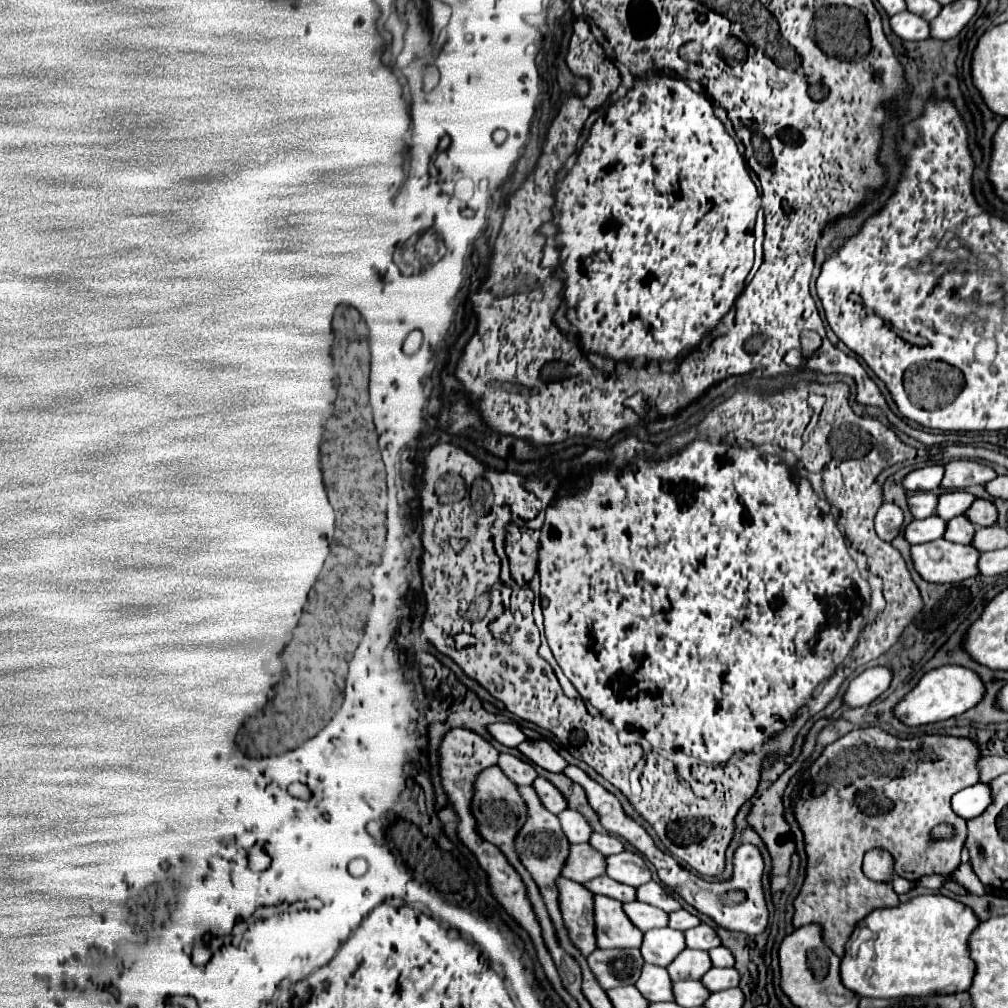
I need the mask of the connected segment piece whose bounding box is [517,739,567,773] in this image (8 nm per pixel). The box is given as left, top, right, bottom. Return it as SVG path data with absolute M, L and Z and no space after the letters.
M523 741L519 747L519 753L523 753L533 765L553 771L553 773L561 773L567 767L567 761L547 743L547 741Z

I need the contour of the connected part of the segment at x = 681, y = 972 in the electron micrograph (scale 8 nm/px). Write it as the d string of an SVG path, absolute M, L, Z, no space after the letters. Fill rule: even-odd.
M685 949L681 951L669 965L669 977L673 981L683 981L683 979L701 979L705 971L711 969L709 955L705 951L695 951L695 949Z

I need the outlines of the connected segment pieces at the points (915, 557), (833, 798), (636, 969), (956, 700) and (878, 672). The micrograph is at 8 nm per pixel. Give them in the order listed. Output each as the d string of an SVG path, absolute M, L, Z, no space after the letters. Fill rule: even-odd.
M935 539L931 543L911 545L913 569L929 583L959 583L979 575L979 553L971 545Z
M877 727L855 729L827 745L823 753L809 765L799 783L799 791L793 793L793 815L803 833L803 845L807 853L805 881L793 899L793 927L797 929L809 923L819 923L823 941L839 957L843 955L843 945L847 943L857 921L861 921L873 909L899 905L897 893L891 885L887 885L887 881L871 881L863 873L863 855L875 847L889 851L895 861L895 873L911 883L925 875L951 875L961 863L961 849L963 841L967 839L968 829L965 819L949 811L949 799L957 791L977 783L977 759L979 749L971 739L945 735L899 739ZM939 823L953 825L957 835L947 841L929 841L929 831Z
M597 949L587 957L587 963L605 991L621 985L633 985L643 967L639 949Z
M945 665L939 669L927 671L919 679L919 683L893 707L893 715L909 727L945 721L945 719L957 717L957 715L965 713L967 709L971 709L973 705L977 705L983 697L983 691L985 691L985 685L977 673L973 673L971 669L959 667L959 665Z
M873 667L851 679L847 691L843 693L843 707L855 709L869 705L875 701L891 683L891 669L887 667Z

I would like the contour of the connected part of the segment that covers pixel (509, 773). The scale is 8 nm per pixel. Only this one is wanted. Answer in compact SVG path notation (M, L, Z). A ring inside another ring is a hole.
M499 755L499 761L497 761L497 767L505 773L505 777L509 781L513 781L515 785L531 785L533 779L537 777L535 773L535 767L519 757L513 757L513 755Z

